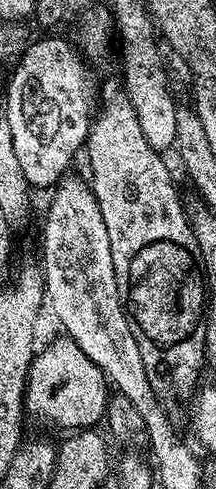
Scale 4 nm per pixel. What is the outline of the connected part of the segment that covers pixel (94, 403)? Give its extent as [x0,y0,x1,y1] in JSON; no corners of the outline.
[25,336,111,432]

